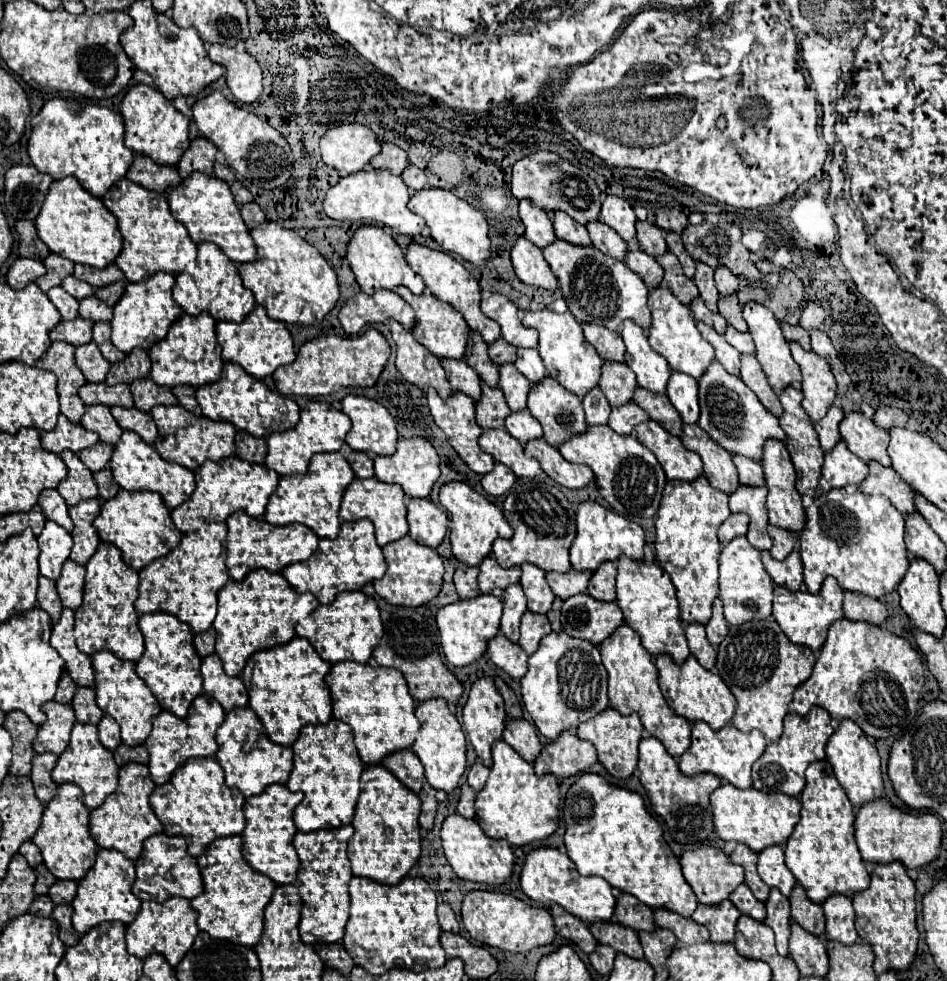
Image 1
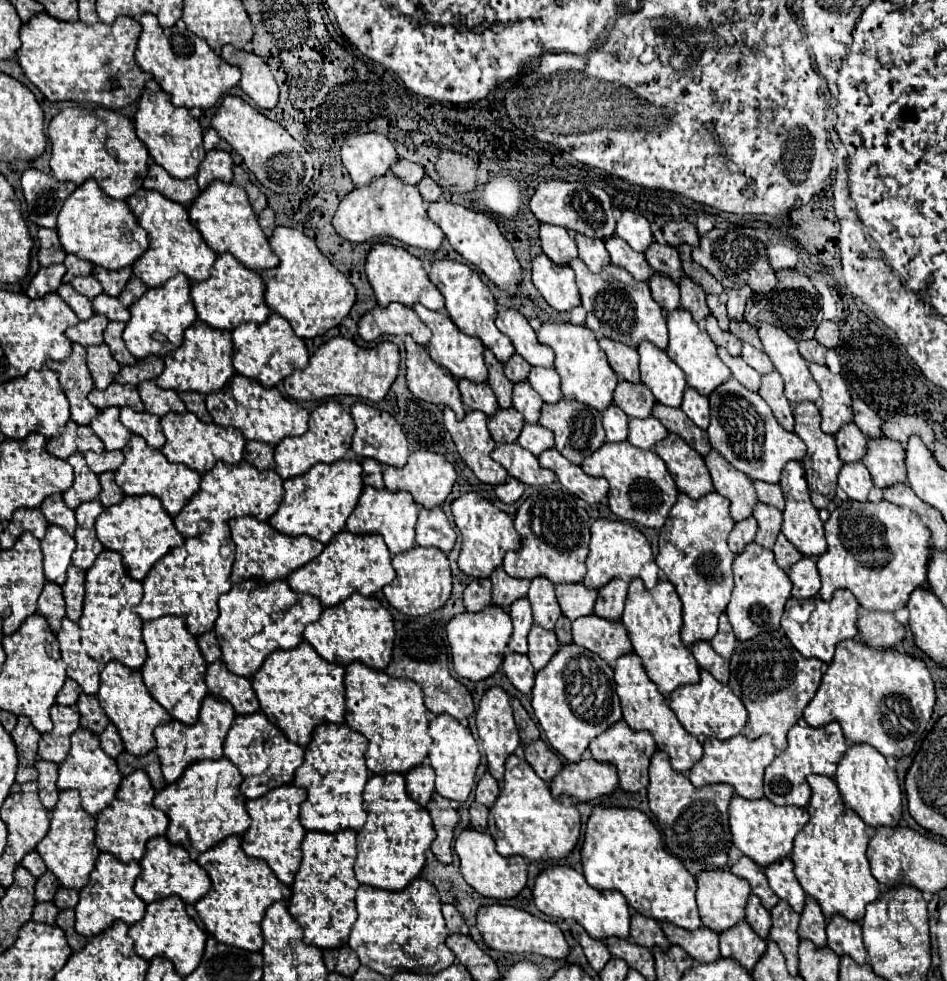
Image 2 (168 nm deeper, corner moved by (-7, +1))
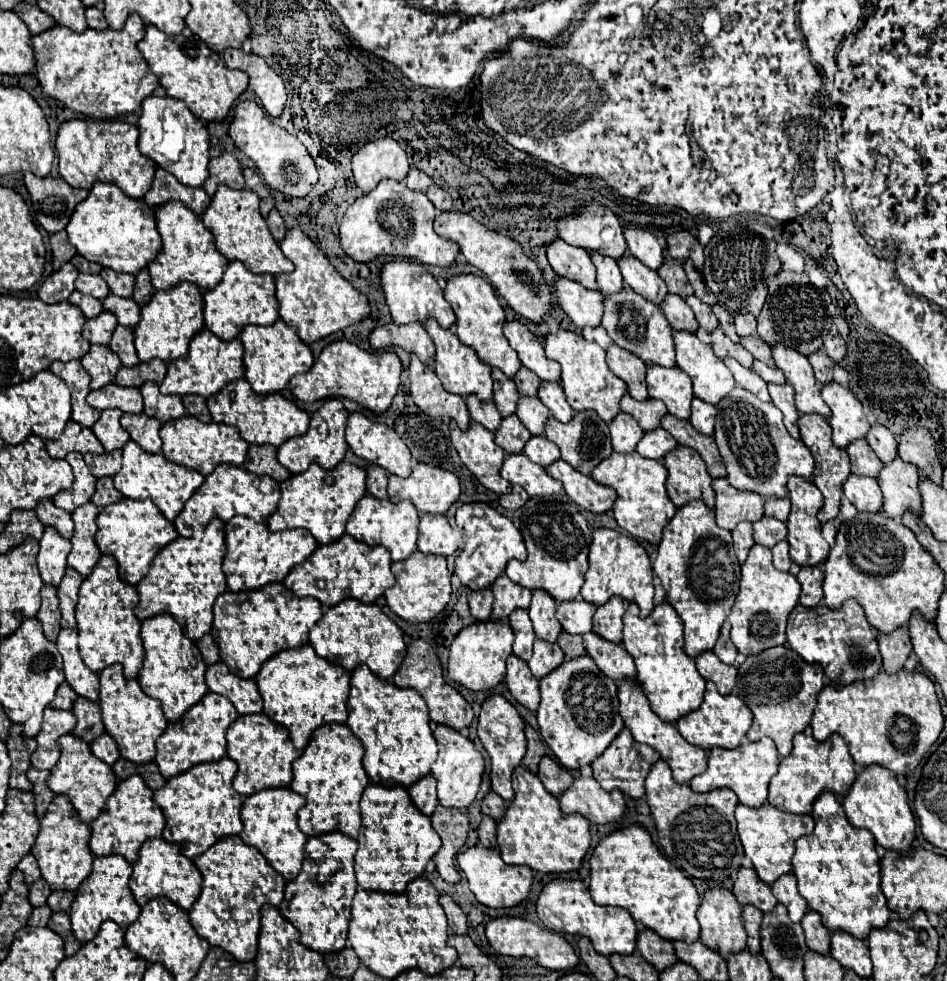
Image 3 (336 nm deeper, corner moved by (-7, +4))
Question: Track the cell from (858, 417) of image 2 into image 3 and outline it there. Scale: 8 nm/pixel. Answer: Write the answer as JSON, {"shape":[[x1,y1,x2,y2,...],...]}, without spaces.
{"shape":[[873,425,869,429,867,443,875,451,875,455,881,459,881,463,891,463,893,459,899,457,899,453,897,453,897,445,899,445,897,439,891,435,889,429,885,429,881,425]]}

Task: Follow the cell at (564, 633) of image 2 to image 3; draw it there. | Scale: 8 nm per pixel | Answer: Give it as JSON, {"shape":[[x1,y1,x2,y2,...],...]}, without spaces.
{"shape":[[561,633,559,635,559,647,561,647,561,651,565,653,565,657,567,659,575,659,575,657,583,657,583,655,587,655,587,649,585,649,585,645,583,645,583,637,581,635,569,635,569,633]]}

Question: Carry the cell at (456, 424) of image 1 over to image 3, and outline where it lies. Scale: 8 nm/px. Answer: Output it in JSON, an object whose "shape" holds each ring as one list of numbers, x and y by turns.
{"shape":[[449,423,449,429,451,443,455,445,463,465,477,477,477,481,497,495,511,493,511,483,505,483,499,475,505,451,495,443,495,435,485,431,479,423,471,423,467,431,461,431,457,423]]}

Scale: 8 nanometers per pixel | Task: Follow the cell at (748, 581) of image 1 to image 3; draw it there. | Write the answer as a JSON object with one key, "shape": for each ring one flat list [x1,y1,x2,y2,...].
{"shape":[[753,545,741,567,741,589,729,613,731,641,743,655,757,655,765,649,785,645,785,627,791,611,797,607,801,585,795,575,777,571,771,563,771,549]]}

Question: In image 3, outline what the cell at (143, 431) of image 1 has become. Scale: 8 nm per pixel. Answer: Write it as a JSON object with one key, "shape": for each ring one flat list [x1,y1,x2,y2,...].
{"shape":[[125,413,121,417,121,425,131,435,131,439,147,453,161,451,161,437,159,437,161,423,157,419,145,415,145,413,137,413,137,415]]}

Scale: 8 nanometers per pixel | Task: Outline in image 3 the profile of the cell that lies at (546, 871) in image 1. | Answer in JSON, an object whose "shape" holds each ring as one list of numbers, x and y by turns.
{"shape":[[555,879,547,883,537,899,537,915,549,931,581,935,591,939,599,955,631,955,637,941,637,925,633,917,621,907,597,907,589,895,589,889,581,881]]}

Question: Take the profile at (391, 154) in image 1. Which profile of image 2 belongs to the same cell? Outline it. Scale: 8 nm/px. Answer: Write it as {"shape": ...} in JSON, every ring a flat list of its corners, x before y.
{"shape":[[399,158,393,166,391,166,391,172,395,174,395,176,399,176,403,182,407,182,407,184,417,184,421,178,423,178,423,168,419,166,419,164,415,164,415,162,409,162,409,160,405,160,405,158]]}

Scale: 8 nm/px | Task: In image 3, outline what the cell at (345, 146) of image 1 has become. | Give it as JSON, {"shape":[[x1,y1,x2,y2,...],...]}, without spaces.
{"shape":[[391,137,363,145,353,155,351,163,353,163,355,183,363,193,375,189,381,179,405,181,411,169,407,161,407,153]]}

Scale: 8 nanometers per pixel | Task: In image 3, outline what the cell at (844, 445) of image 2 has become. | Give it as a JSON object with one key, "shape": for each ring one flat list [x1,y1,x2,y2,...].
{"shape":[[859,439,857,443,851,443,847,447,847,453,851,457,851,473,853,475,865,475,865,477,877,477,881,467,877,455,869,449,865,439]]}

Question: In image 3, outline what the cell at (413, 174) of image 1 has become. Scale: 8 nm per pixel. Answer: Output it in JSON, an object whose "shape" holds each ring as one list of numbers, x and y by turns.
{"shape":[[431,187,429,191,425,191,425,195,431,199,431,203,435,205,435,209,437,211,451,211,451,207,453,207,453,199,451,199,451,195,447,193,447,191,443,191,441,187]]}

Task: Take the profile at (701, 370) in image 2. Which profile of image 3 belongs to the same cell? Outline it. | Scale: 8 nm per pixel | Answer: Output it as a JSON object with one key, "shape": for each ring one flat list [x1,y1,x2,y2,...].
{"shape":[[679,331,673,337,677,349,677,367,691,377,695,397,717,405,735,387,733,375,729,375,725,363,715,357,711,345,701,343,697,335]]}

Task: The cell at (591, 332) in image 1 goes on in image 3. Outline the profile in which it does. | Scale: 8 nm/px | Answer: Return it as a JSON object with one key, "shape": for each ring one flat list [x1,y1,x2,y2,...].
{"shape":[[615,343,607,349,607,365,609,369,621,377,627,387,629,387,629,395,637,401,645,401,649,399,649,393,647,393,647,381,645,381,645,371,647,371,647,365,637,359,633,353,625,353,625,349,617,347]]}

